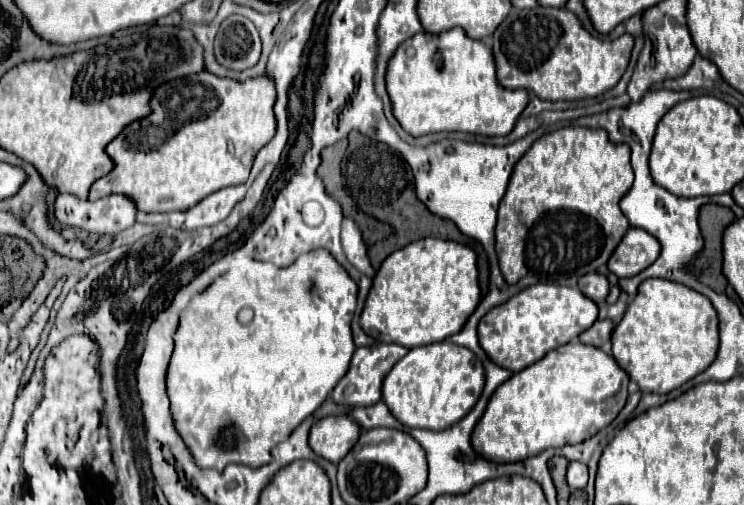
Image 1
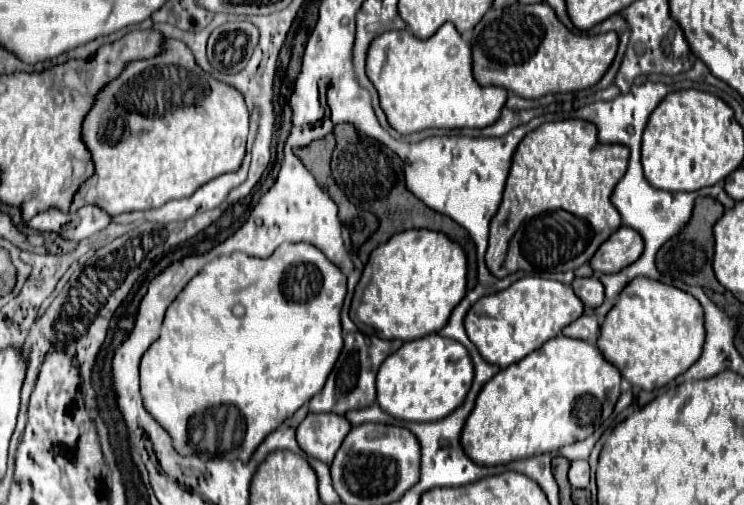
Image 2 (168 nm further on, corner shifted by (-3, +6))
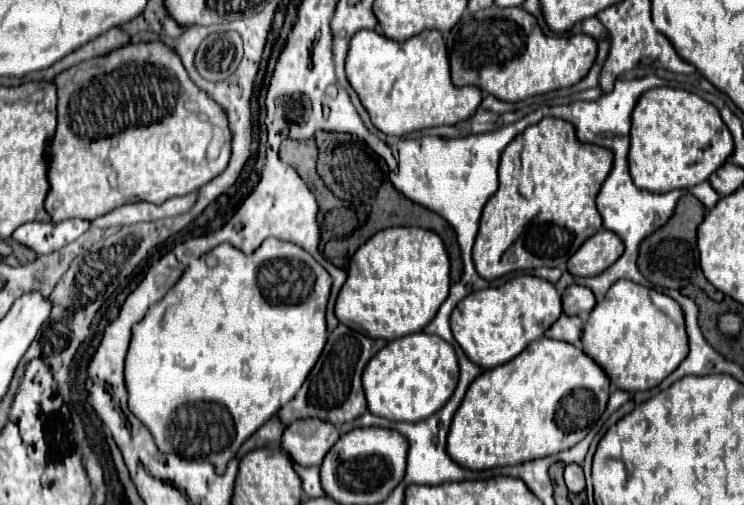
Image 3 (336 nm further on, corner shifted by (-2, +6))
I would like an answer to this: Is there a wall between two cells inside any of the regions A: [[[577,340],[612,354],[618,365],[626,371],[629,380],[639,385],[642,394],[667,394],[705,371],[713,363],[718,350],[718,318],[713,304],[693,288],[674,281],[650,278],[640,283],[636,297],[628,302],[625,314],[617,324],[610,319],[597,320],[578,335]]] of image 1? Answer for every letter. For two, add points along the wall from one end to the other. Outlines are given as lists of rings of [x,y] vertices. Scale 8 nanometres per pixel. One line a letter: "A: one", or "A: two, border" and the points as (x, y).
A: two, border (616, 324), (610, 334), (611, 353)

